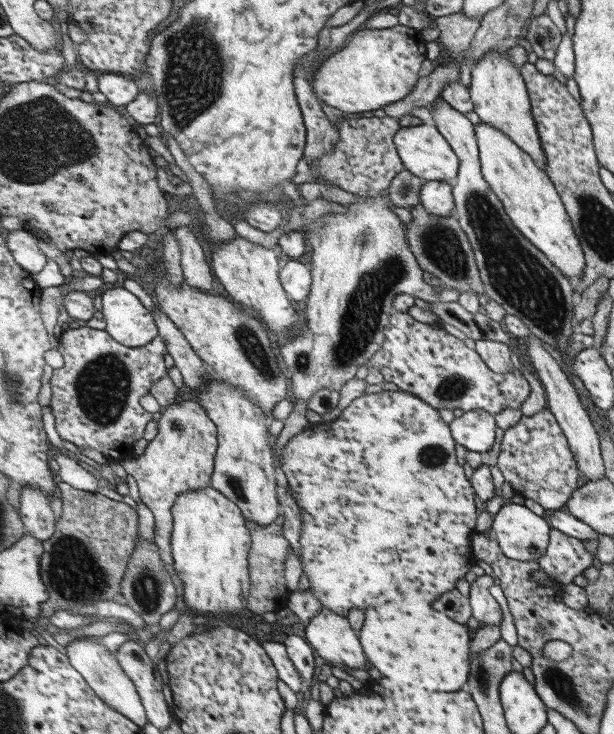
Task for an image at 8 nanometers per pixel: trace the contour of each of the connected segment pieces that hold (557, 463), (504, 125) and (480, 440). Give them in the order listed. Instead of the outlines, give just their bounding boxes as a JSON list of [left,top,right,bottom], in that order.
[[498,409,578,511],[469,52,547,168],[450,411,497,454]]

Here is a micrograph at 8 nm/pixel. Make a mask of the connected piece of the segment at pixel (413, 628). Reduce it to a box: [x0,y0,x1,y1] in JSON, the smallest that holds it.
[362,602,468,692]

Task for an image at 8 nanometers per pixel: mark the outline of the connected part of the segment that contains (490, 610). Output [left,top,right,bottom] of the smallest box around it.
[469,575,504,625]

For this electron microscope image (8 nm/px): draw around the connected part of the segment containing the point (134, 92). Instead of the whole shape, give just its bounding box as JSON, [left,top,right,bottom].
[100,73,140,106]

